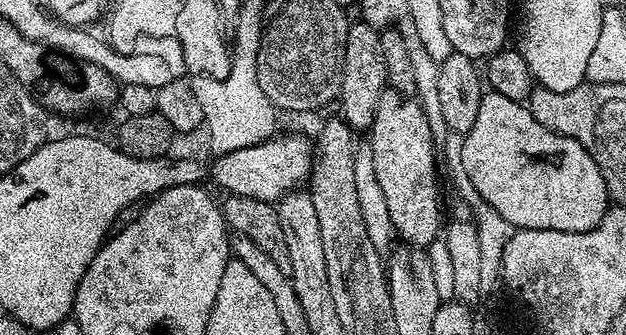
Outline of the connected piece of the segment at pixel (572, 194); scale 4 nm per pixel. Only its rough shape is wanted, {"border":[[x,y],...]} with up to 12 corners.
{"border":[[484,91],[464,135],[474,189],[515,230],[588,232],[593,158]]}

